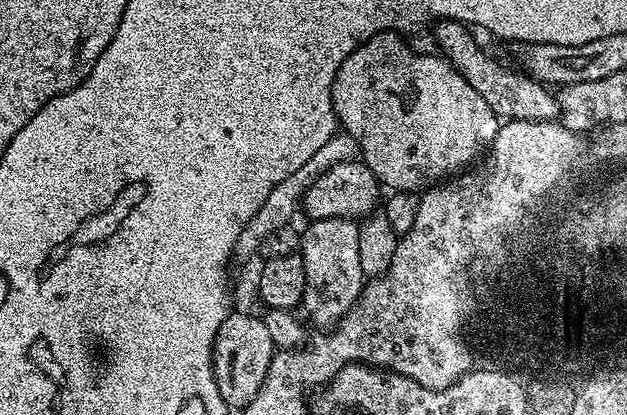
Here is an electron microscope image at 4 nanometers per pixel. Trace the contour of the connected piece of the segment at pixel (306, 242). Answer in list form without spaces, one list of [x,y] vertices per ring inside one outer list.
[[[318,218],[300,236],[302,269],[306,275],[306,289],[301,307],[322,327],[337,325],[358,302],[364,291],[364,277],[360,266],[362,233],[352,220]]]

